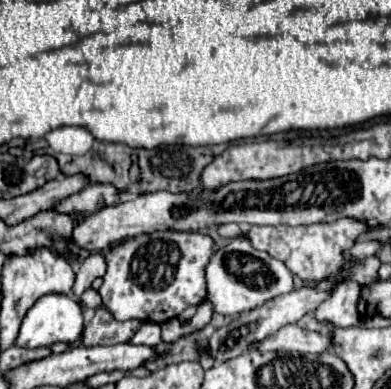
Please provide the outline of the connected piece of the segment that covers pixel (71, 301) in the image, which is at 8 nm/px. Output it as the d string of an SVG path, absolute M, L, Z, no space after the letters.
M46 295L38 299L38 303L28 311L20 325L20 333L16 337L18 347L36 349L36 347L52 347L54 343L74 343L82 333L82 307L74 297L68 295Z

